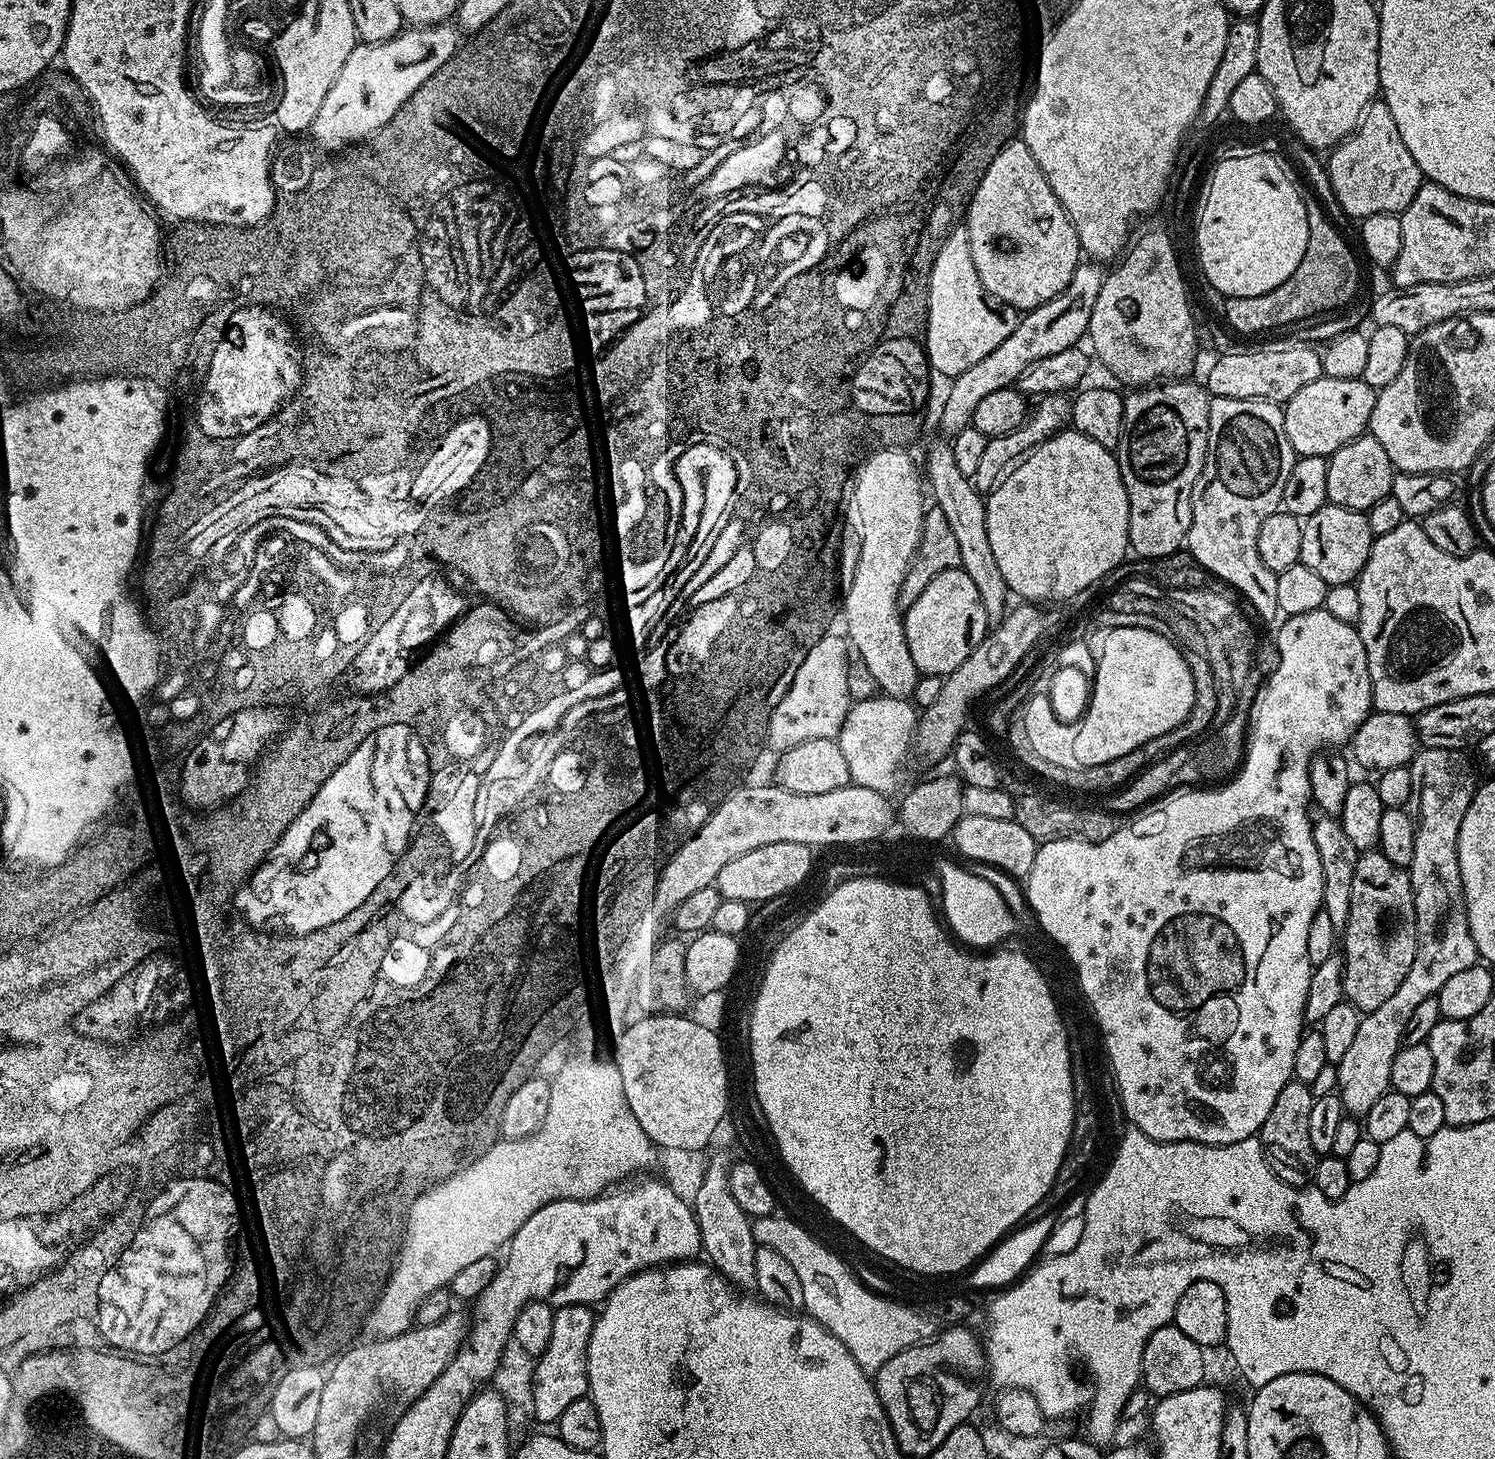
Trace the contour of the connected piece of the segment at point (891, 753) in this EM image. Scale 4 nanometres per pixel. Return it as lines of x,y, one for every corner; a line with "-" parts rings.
877,694
869,700
858,700
846,714
838,743
849,766
851,783
861,784
885,794
896,788
896,771
904,760
908,748
913,747
916,734
917,709
908,705
907,699
899,696

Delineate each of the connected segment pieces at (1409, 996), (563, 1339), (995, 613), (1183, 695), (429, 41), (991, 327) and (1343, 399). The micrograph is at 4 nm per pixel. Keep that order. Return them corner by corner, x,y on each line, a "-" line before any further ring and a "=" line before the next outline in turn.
1421,747
1412,763
1414,778
1414,819
1416,833
1414,834
1414,862
1410,869
1412,889
1414,890
1414,910
1416,911
1416,953
1414,966
1410,966
1410,974
1402,978
1402,986
1394,990
1394,995
1388,1001
1382,1002
1378,1010
1363,1013
1360,1017
1358,1035
1346,1050
1346,1055
1336,1065
1336,1086
1340,1103
1344,1105
1345,1113
1352,1118
1363,1118
1392,1087
1390,1082
1390,1066
1394,1066
1394,1058
1399,1054
1406,1030
1406,1022
1410,1022
1410,1014
1426,998
1435,996
1446,986
1446,981
1462,970
1470,970
1470,966
1478,963
1474,938
1470,938
1470,922
1466,914
1464,901
1464,883
1462,870
1458,870
1458,830
1462,826
1462,818
1470,806
1470,798
1474,798
1478,787
1478,779
1472,773
1472,764
1465,753
1458,748
1426,748
=
565,1304
554,1311
554,1330
550,1346
535,1361
533,1372
533,1417
544,1424
555,1425
562,1418
562,1410
589,1395
588,1343
596,1324
593,1309
586,1304
=
939,440
931,456
930,469
925,473
926,482
928,488
930,484
935,505
946,515
950,530
954,531
954,538
958,541
960,568
973,584
971,587
979,604
986,610
989,621
999,622
1009,611
1010,593
1006,578
1002,578
1002,570
998,570
998,562
994,562
994,550
990,550
990,538
986,534
985,499
976,490
971,479
962,474
955,465
954,452
947,441
=
1110,628
1104,661
1100,664
1100,684
1096,687
1096,704
1092,712
1084,712
1075,729
1072,756
1080,756
1083,764
1095,764
1117,754
1126,754
1128,748
1142,747
1152,738
1174,730
1191,712
1195,702
1195,684
1186,656
1160,633
1144,628
=
437,22
431,26
408,27
394,38
383,40
380,44
360,42
354,50
350,50
350,58
346,58
346,66
342,66
334,86
330,86
311,124
310,136
317,149
325,148
325,153
336,154
340,152
339,148
344,148
347,144
359,145
367,141
369,136
376,135
379,128
384,128
386,122
390,122
390,118
394,118
397,110
412,97
414,90
418,90
418,86
422,86
422,82
426,82
426,78
433,76
461,47
461,33
455,23
=
936,260
928,288
926,351
929,365
935,371
937,368
947,378
955,378
976,362
981,362
992,350
998,349
1014,329
1015,323
1012,320
1008,321
996,313
1004,311
1006,315
1014,316
1014,308
1004,304
985,288
977,287
975,291
964,292
957,298
954,291
948,290
948,280
944,277
944,260
=
1323,375
1310,386
1302,386
1284,409
1284,429
1297,457
1333,456
1346,442
1368,432
1370,414
1374,410
1377,389
1370,387
1362,378
1330,378

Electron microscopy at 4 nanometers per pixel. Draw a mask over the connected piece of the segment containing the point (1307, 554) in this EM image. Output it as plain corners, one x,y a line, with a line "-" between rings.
1326,503
1303,521
1300,563
1310,566
1310,570
1330,586
1351,584
1359,576
1362,566
1366,566
1366,558
1370,558
1373,539
1365,513

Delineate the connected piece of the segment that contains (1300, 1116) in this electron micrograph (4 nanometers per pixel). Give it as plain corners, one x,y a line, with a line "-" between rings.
1292,1079
1289,1084
1282,1086
1270,1115
1266,1117
1266,1122
1258,1133
1258,1139
1274,1174
1282,1178
1282,1182
1293,1184
1295,1188
1305,1187
1316,1170
1318,1153
1314,1146
1310,1146
1310,1110
1313,1099
1309,1085
1302,1083
1301,1080

